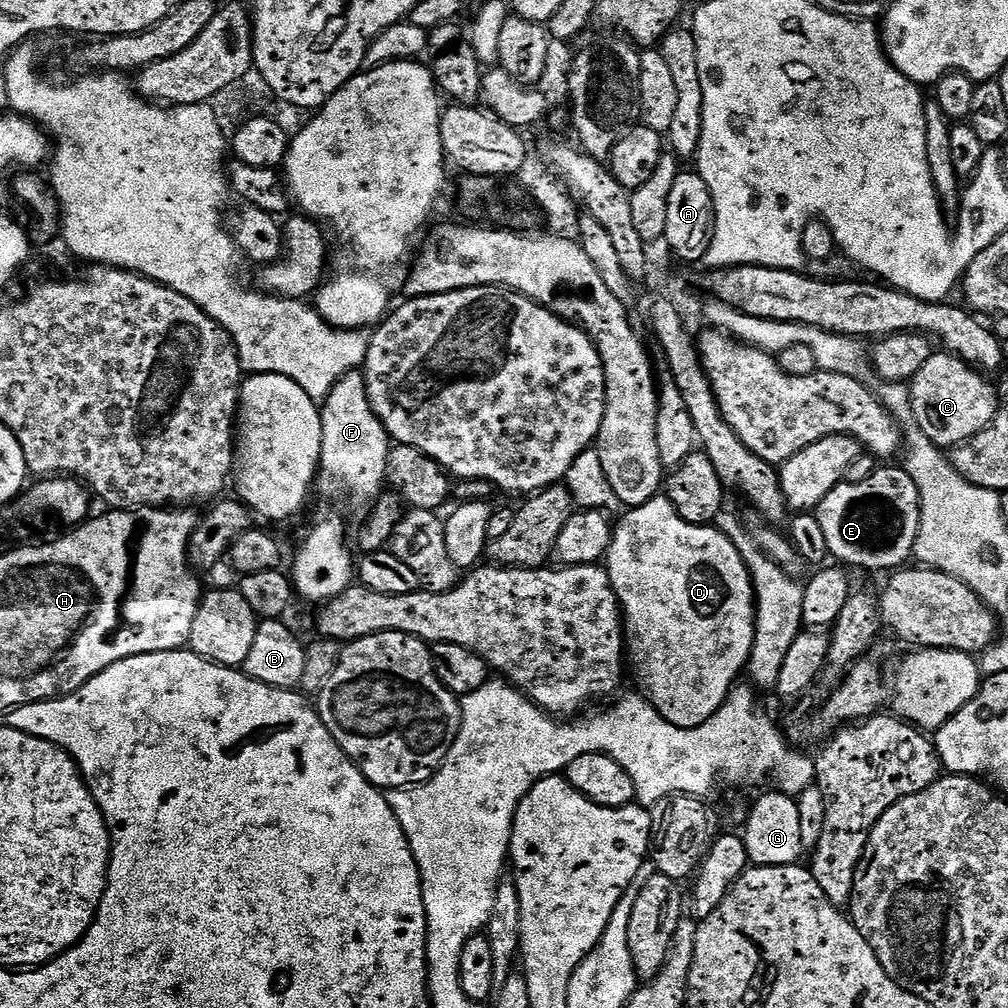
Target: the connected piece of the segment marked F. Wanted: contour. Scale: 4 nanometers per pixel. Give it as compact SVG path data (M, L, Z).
M360 370L353 372L347 372L342 379L339 380L330 390L330 394L325 396L322 403L319 405L320 409L320 421L322 422L322 450L320 451L320 468L323 475L319 477L318 488L321 488L326 495L332 500L368 500L372 502L381 495L382 489L380 486L384 486L386 477L388 474L388 453L390 451L390 437L388 431L382 426L382 422L374 414L374 410L370 404L370 398L368 397L368 387L364 381L364 373Z

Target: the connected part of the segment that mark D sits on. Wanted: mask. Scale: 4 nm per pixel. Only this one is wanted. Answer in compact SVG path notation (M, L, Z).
M657 494L637 508L628 508L620 524L615 525L612 534L612 545L608 548L606 567L608 577L616 591L620 603L620 610L624 614L624 635L626 637L626 656L630 661L630 672L636 675L636 684L645 700L648 700L658 710L666 722L679 728L696 728L705 724L716 711L722 707L733 685L741 679L742 673L747 669L748 660L755 642L756 628L756 594L753 588L751 574L740 556L739 550L730 542L726 534L722 534L715 526L691 524L686 522L674 510L668 501L667 495Z

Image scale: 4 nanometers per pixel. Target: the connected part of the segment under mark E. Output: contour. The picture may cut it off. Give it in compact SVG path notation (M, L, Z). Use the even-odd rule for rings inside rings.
M877 467L876 473L866 482L857 484L841 483L815 509L815 516L822 526L822 535L826 537L826 546L833 557L837 556L839 563L844 566L853 564L856 568L869 568L872 572L899 570L913 559L912 551L918 538L920 525L920 495L918 486L914 486L914 478L905 472L903 467Z

